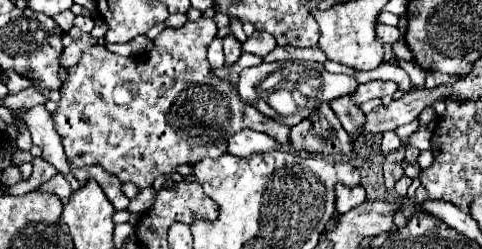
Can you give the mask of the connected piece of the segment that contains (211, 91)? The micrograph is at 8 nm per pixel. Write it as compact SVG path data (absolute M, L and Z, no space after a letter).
M204 16L176 30L166 28L154 40L154 48L146 54L144 62L138 56L116 56L100 44L88 48L82 60L68 68L68 78L60 88L62 98L52 114L68 160L78 166L100 164L106 172L118 176L120 182L134 182L138 188L148 188L156 176L172 174L180 164L194 164L194 160L206 156L222 156L226 152L226 138L244 128L264 132L282 146L290 146L290 128L286 128L286 124L278 124L262 116L256 108L250 108L250 104L242 104L236 86L210 74L206 50L216 32L214 20Z

